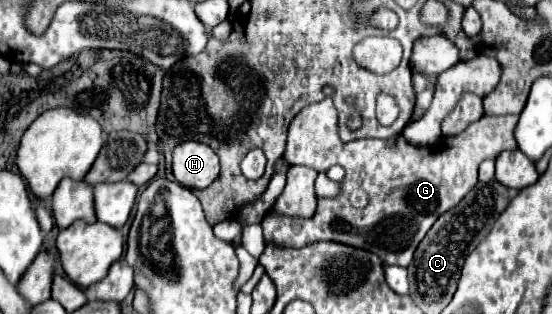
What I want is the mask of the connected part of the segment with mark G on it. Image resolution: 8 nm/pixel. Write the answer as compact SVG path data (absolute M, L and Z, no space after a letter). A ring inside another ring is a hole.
M502 72L502 80L500 80L500 84L498 84L498 88L494 88L492 90L492 94L488 94L486 98L484 98L484 114L488 114L488 116L482 116L480 120L476 120L476 122L472 122L464 132L460 132L458 136L452 136L452 138L440 138L434 146L414 146L414 144L410 144L410 142L406 142L404 140L404 136L402 134L394 134L394 136L390 136L390 138L386 138L386 140L354 140L354 142L342 142L340 140L340 136L338 136L338 112L336 112L336 108L334 108L334 104L332 103L332 94L334 92L333 88L330 86L325 86L323 91L326 95L322 102L316 102L316 104L310 104L310 106L306 106L294 120L292 120L292 124L290 124L290 132L288 132L288 144L286 144L286 152L284 152L284 160L292 165L308 165L309 167L314 168L317 172L326 172L329 169L329 166L332 164L340 164L344 170L346 170L346 178L342 180L342 192L340 192L340 196L336 196L336 198L320 198L318 200L318 208L316 208L316 214L312 216L312 218L290 218L290 216L272 216L272 214L268 214L268 216L264 216L264 220L262 220L262 228L264 228L264 240L268 242L268 244L276 244L276 246L290 246L290 248L304 248L304 246L308 246L308 244L314 244L314 242L322 242L322 240L330 240L330 242L340 242L340 244L348 244L348 246L354 246L354 248L362 248L362 250L368 250L368 252L374 252L374 254L378 254L380 256L380 260L384 262L384 264L396 264L396 266L408 266L410 262L412 262L412 256L414 256L414 250L416 250L416 246L420 244L420 240L426 236L426 232L432 228L432 224L438 220L438 216L440 214L444 214L444 212L448 212L450 208L454 208L474 186L476 186L478 182L478 168L481 162L484 160L485 154L488 156L498 156L500 152L504 152L504 150L516 150L518 146L516 146L516 140L514 140L514 126L516 126L516 122L518 122L518 116L496 116L496 114L520 114L522 112L522 108L524 108L524 104L526 104L526 98L528 98L528 92L530 92L530 86L532 86L532 82L520 82L520 80L516 80L516 72ZM356 190L362 190L362 194L366 194L366 198L368 198L368 202L366 202L366 206L364 208L360 208L360 210L356 210L354 212L354 204L352 204L352 200L350 200L350 194L352 192L356 192Z

